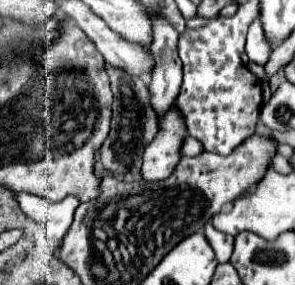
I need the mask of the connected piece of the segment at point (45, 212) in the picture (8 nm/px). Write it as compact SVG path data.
M21 192L21 194L17 194L17 200L19 200L23 214L45 228L47 238L51 240L53 246L57 246L61 242L63 234L69 230L75 208L79 206L79 200L71 198L71 196L53 204L53 202L45 202L39 196Z

